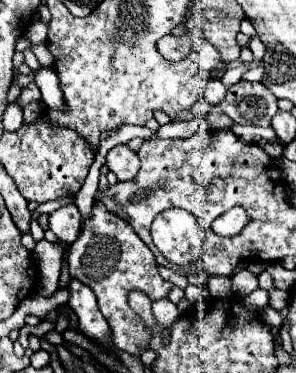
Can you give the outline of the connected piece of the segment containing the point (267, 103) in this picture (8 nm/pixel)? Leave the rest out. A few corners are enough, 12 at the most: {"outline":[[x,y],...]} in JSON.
{"outline":[[263,83],[229,87],[219,107],[235,123],[269,127],[279,109]]}

